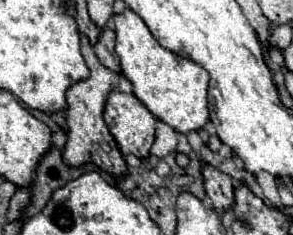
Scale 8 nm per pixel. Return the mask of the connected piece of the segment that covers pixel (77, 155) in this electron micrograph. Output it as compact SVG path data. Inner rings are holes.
M80 34L80 50L82 50L82 56L86 60L86 66L90 68L90 76L86 80L80 80L80 82L72 84L66 92L68 142L66 142L64 152L62 152L64 162L68 166L80 166L84 162L94 162L100 170L110 172L112 176L124 176L126 174L126 162L124 162L124 158L118 150L116 140L112 138L112 134L110 134L110 130L108 130L108 126L104 124L104 118L102 118L106 98L112 90L116 90L120 74L100 64L100 60L92 52L92 46L90 46L90 42L84 34Z

